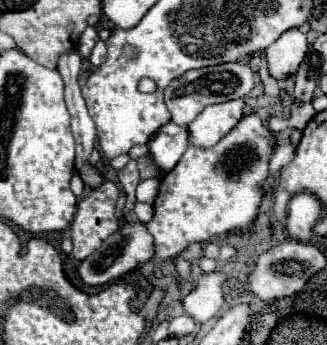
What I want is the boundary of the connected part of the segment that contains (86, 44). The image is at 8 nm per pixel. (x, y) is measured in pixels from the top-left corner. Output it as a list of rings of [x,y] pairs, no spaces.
[[[87,28],[87,30],[81,34],[79,46],[77,46],[77,52],[79,52],[85,60],[89,60],[91,50],[93,50],[93,46],[95,46],[95,42],[97,42],[97,40],[99,40],[97,30],[95,30],[95,28]]]

